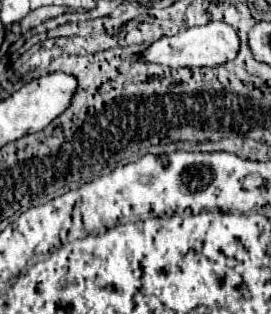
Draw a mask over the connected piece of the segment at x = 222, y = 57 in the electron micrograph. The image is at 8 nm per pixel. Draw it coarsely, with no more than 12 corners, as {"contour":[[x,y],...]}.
{"contour":[[225,22],[163,36],[143,60],[171,68],[221,66],[239,52]]}

